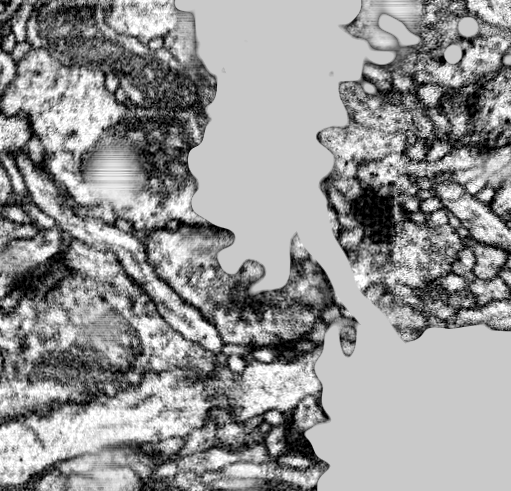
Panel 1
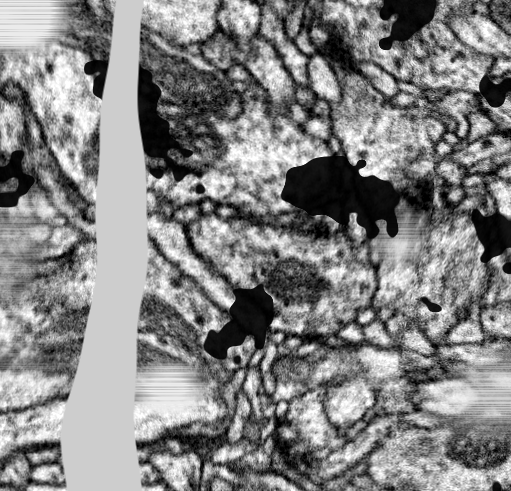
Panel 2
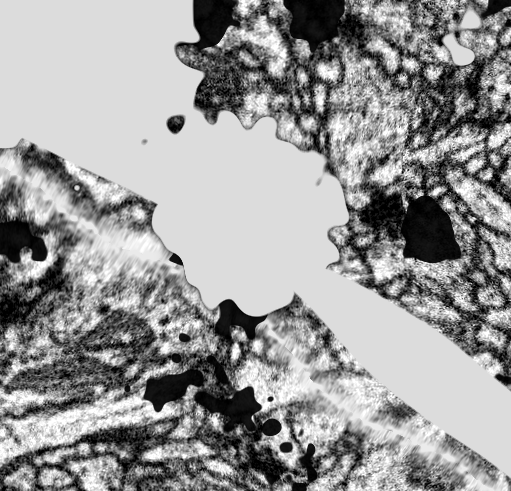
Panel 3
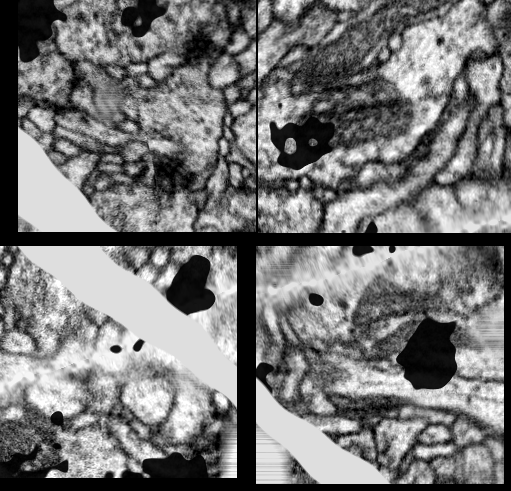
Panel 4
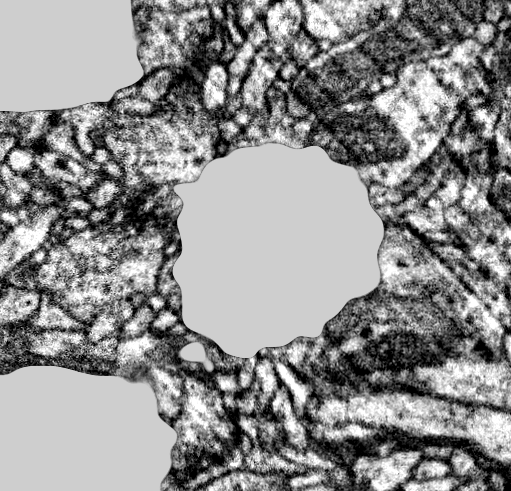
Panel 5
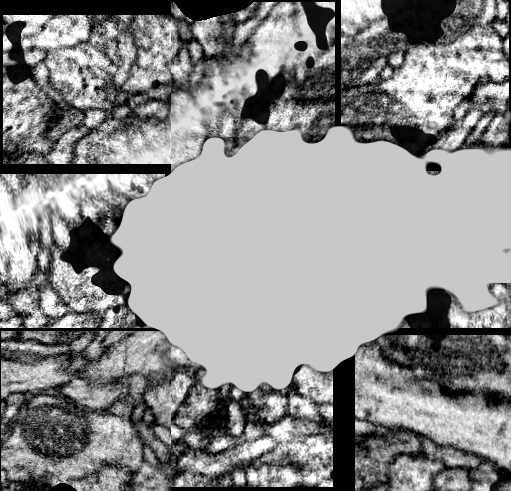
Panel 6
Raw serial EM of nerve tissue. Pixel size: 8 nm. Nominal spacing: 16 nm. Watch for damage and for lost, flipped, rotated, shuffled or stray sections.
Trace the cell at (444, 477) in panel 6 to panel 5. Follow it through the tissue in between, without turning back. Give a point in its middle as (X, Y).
(431, 469)

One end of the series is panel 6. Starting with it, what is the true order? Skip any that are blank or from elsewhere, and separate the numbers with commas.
6, 1, 3, 4, 2, 5

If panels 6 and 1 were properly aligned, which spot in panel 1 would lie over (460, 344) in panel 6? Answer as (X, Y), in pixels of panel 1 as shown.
(69, 359)

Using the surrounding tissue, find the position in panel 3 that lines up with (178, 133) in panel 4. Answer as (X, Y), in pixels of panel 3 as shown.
(372, 156)

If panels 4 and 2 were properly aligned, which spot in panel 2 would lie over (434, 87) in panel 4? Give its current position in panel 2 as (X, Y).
(60, 129)

